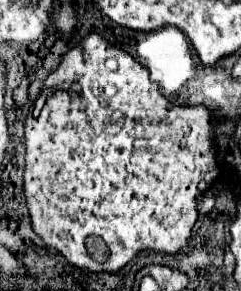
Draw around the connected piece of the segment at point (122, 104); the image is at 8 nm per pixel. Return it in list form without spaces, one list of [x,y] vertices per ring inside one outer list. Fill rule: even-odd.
[[[91,32],[63,56],[59,68],[47,77],[43,86],[47,100],[39,116],[29,114],[27,118],[25,198],[31,224],[43,242],[59,250],[73,266],[91,272],[117,272],[141,250],[177,254],[187,246],[197,220],[199,182],[213,182],[219,176],[211,112],[205,106],[183,108],[171,104],[159,94],[157,84],[147,74],[127,52],[109,46],[99,34]],[[137,138],[145,138],[147,146],[135,148],[133,142]],[[89,236],[105,242],[93,244],[93,254],[85,246]]]

